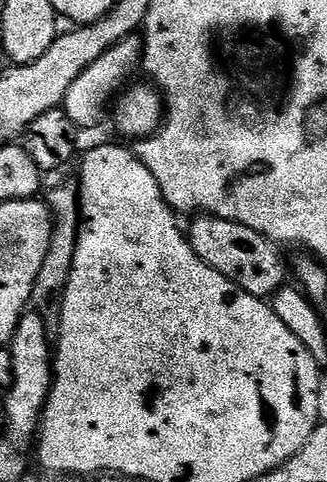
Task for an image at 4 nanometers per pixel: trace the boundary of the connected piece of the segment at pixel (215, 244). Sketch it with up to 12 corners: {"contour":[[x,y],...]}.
{"contour":[[198,215],[190,246],[263,299],[288,281],[279,246],[235,221]]}

